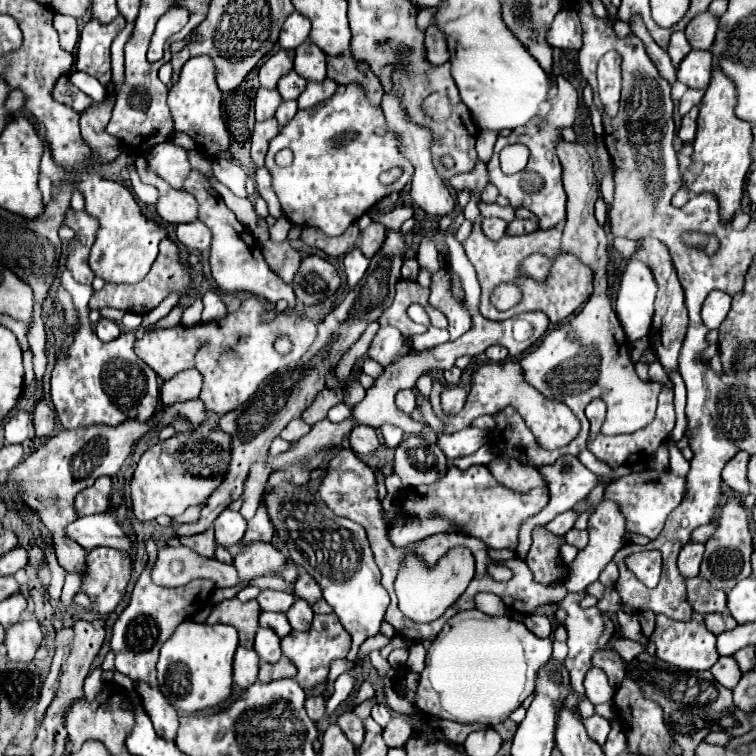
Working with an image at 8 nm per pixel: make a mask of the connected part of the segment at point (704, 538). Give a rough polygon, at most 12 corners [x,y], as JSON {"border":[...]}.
{"border":[[716,524],[692,532],[692,540],[704,544],[712,538]]}

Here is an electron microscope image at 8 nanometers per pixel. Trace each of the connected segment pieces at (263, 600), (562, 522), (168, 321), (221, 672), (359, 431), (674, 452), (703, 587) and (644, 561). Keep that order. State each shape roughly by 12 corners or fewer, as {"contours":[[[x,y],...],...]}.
{"contours":[[[262,590],[256,600],[262,610],[286,612],[294,596]],[[564,512],[546,528],[556,536],[566,536],[574,526],[576,512]],[[182,304],[170,310],[168,316],[164,316],[158,324],[152,328],[168,328],[180,324],[184,306]],[[184,620],[164,642],[158,688],[180,714],[232,692],[238,632]],[[370,426],[352,430],[350,448],[356,454],[380,450],[376,430]],[[670,440],[670,468],[686,476],[690,462],[682,456],[676,444]],[[700,576],[688,578],[698,614],[726,612],[726,594]],[[660,552],[632,554],[626,564],[646,588],[662,576]]]}

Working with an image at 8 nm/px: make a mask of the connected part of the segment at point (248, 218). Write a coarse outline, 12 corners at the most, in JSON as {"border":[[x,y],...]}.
{"border":[[210,182],[236,218],[252,230],[258,222],[248,198],[234,196],[220,182]]}

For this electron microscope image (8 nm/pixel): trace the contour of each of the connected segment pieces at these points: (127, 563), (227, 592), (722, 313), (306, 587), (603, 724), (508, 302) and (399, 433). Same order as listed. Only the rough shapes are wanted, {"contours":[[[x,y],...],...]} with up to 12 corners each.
{"contours":[[[114,548],[86,554],[80,592],[108,616],[126,594],[132,558]],[[250,544],[234,558],[238,584],[212,600],[234,598],[254,578],[278,574],[288,558],[272,544]],[[722,290],[708,294],[702,306],[704,324],[720,328],[730,296]],[[306,572],[294,582],[298,598],[314,604],[322,598],[320,586]],[[574,712],[586,726],[588,736],[602,746],[610,732],[610,722],[598,714],[582,718]],[[500,284],[492,294],[492,304],[508,310],[520,302],[514,284]],[[383,424],[380,430],[386,449],[396,448],[403,440],[397,426]]]}

